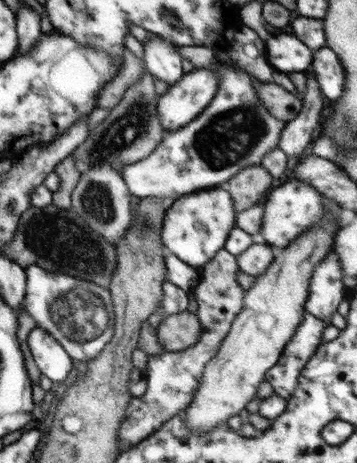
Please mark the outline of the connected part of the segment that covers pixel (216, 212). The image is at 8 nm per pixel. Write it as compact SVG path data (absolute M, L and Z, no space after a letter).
M224 186L197 190L172 199L165 211L161 240L166 250L185 264L201 270L227 242L231 229L236 226L233 199Z

